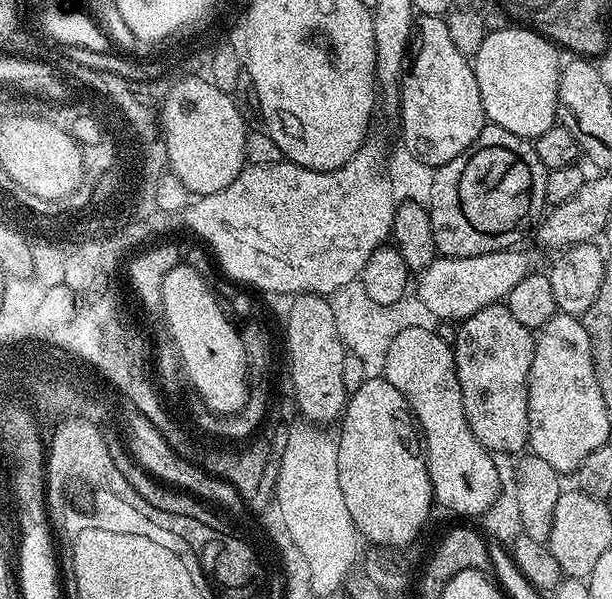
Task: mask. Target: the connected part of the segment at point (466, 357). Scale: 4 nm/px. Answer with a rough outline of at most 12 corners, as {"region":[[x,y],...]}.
{"region":[[502,303],[452,337],[467,428],[491,454],[530,444],[535,334]]}

